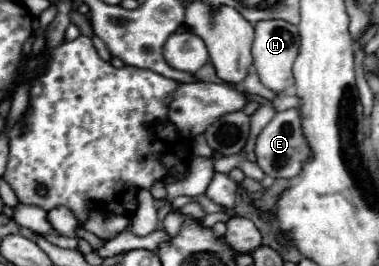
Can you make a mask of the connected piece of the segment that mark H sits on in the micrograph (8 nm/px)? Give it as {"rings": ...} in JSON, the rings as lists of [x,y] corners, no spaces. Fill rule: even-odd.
{"rings":[[[259,21],[255,23],[255,41],[253,41],[253,65],[255,71],[261,79],[261,83],[275,91],[275,93],[283,93],[285,89],[295,85],[291,67],[293,67],[293,59],[299,53],[299,31],[295,25],[285,23],[285,21]]]}

